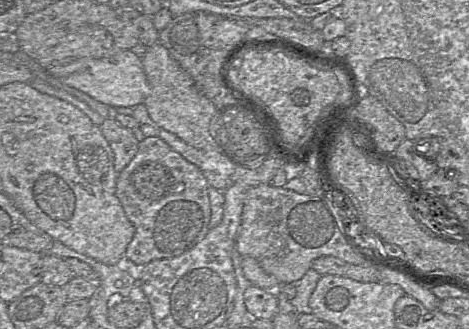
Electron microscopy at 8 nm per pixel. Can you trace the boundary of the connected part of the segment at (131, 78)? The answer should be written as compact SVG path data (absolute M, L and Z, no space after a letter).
M131 50L114 56L93 59L80 58L46 68L49 75L61 83L78 89L95 100L112 107L131 107L144 104L149 95L149 84L142 60Z

